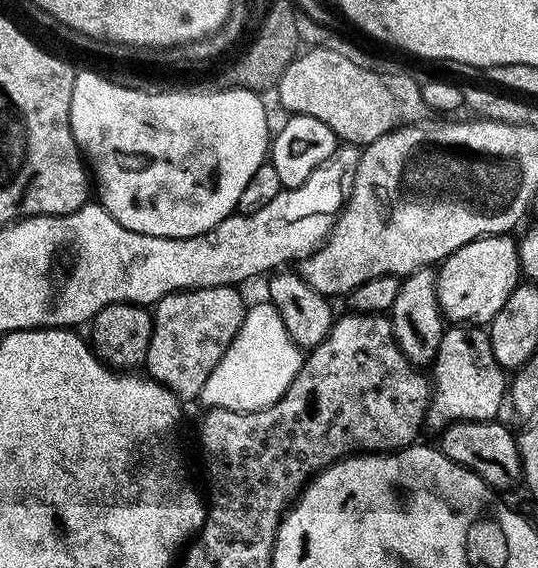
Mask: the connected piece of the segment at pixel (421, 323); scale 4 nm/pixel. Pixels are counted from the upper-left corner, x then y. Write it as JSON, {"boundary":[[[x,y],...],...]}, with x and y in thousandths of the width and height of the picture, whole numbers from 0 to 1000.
{"boundary":[[[788,470],[755,486],[743,496],[734,533],[721,544],[719,556],[730,577],[734,604],[755,632],[771,646],[803,644],[831,577],[831,565],[812,525],[810,479],[803,472]]]}

